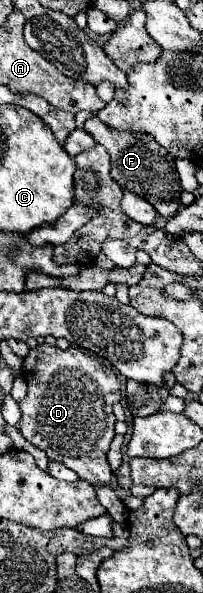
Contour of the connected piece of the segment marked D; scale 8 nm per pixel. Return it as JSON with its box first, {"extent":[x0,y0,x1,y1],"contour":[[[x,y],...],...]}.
{"extent":[19,345,121,487],"contour":[[[49,345],[31,349],[23,361],[23,371],[29,389],[27,397],[19,403],[23,413],[19,425],[21,435],[93,487],[111,485],[113,471],[107,463],[107,451],[115,435],[115,415],[111,409],[121,399],[117,373],[77,347],[63,351]]]}

